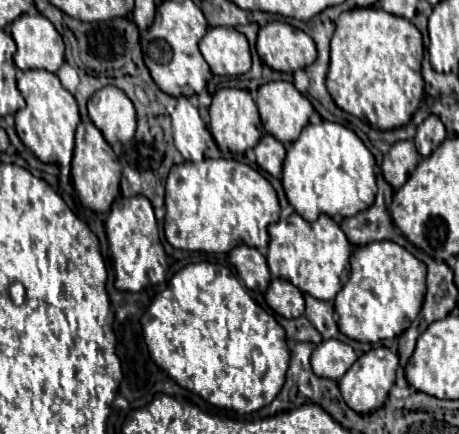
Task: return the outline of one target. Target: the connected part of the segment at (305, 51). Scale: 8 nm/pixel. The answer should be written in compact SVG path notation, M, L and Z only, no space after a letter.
M272 21L258 31L256 53L262 63L274 71L294 73L296 69L304 69L314 63L316 45L304 31L288 23Z

